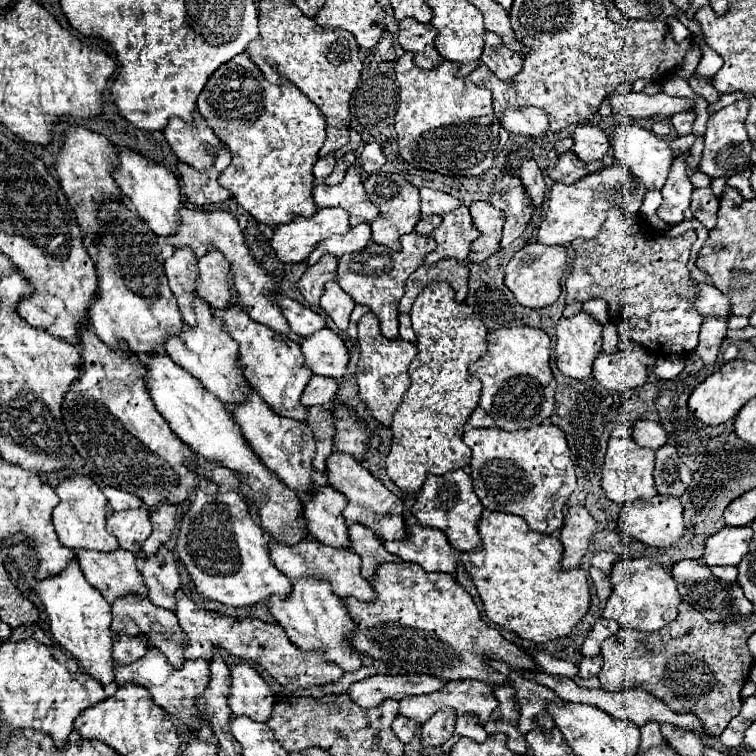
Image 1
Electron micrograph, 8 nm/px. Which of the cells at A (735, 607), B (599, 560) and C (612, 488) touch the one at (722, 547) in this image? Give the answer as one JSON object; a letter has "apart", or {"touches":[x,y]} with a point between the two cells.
{"A":{"touches":[704,563]},"B":"apart","C":"apart"}

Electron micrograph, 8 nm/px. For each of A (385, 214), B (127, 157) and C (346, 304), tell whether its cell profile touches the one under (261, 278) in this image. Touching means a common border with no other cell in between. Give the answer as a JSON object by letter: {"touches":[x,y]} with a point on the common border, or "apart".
{"A":"apart","B":{"touches":[180,223]},"C":"apart"}

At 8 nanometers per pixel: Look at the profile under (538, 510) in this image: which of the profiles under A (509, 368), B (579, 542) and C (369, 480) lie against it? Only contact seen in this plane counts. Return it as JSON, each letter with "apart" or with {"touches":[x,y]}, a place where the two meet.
{"A":{"touches":[517,429]},"B":{"touches":[563,519]},"C":"apart"}

